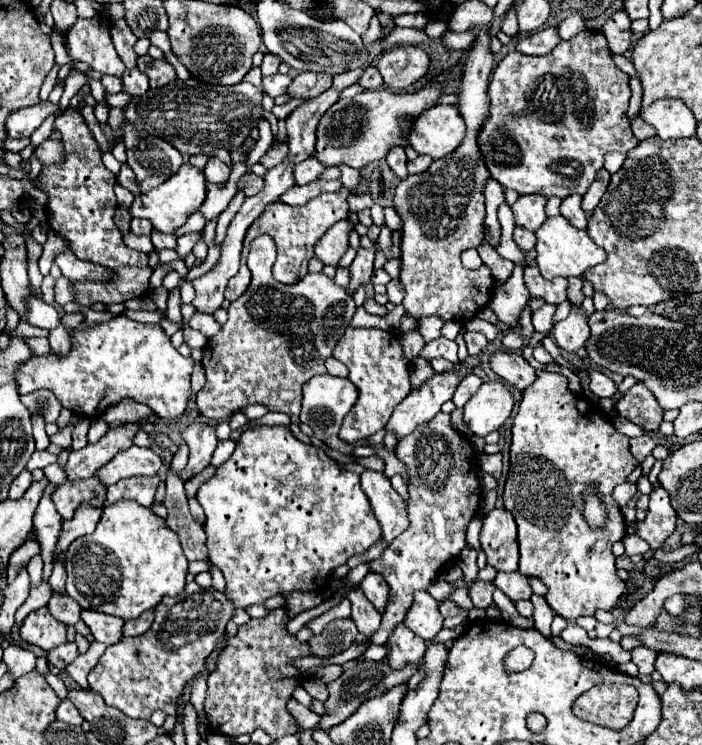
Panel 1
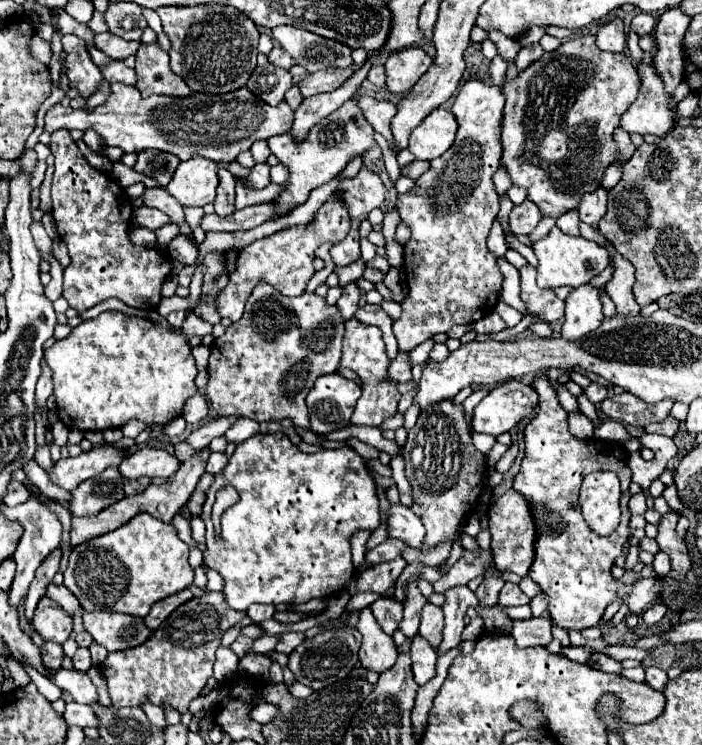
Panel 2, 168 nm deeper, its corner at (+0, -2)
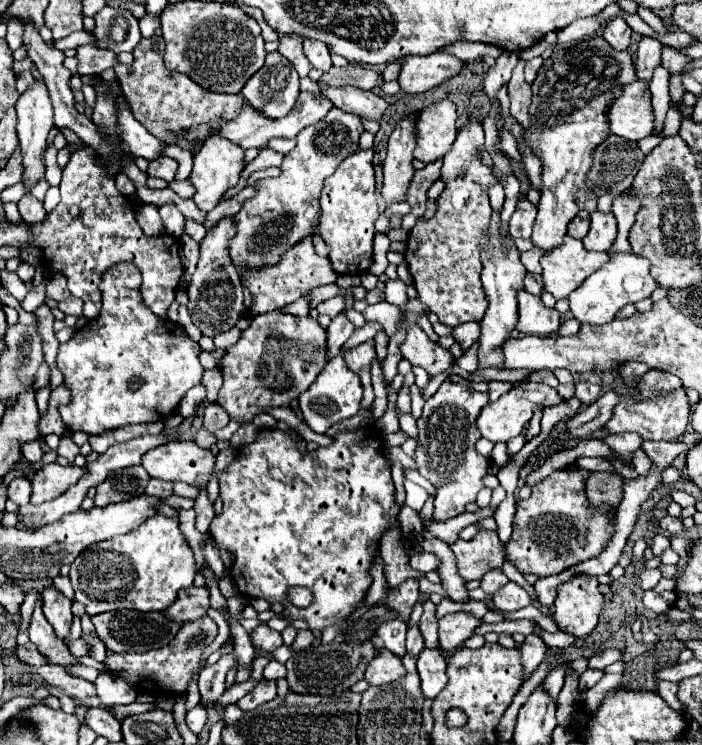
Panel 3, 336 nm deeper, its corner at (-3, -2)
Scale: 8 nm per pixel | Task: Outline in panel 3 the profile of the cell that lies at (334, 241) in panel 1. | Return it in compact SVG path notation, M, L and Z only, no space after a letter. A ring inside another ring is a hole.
M372 149L356 151L344 159L334 175L324 183L320 205L320 233L326 245L330 247L330 261L336 273L340 275L362 275L372 265L372 239L374 239L374 221L378 219L376 203L376 181L372 169Z

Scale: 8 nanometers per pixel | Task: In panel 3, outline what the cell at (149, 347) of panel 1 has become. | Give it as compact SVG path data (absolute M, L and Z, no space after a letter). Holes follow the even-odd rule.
M122 263L110 269L100 283L102 311L96 319L88 321L74 337L60 345L56 365L64 375L64 385L70 391L70 403L60 407L62 421L70 431L84 431L88 435L100 435L108 429L164 421L176 413L182 397L188 389L202 383L204 367L198 361L200 345L188 337L188 333L168 319L158 319L140 297L140 273L134 265Z

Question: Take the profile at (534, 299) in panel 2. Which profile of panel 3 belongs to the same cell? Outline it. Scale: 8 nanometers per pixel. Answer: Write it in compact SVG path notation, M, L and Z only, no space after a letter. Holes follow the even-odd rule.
M524 289L518 291L518 325L516 329L526 335L548 337L560 327L560 313L546 307L538 295L532 295Z

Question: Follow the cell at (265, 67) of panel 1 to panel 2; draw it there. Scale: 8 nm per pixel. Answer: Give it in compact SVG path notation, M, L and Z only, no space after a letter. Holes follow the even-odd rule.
M275 45L267 57L269 57L269 61L275 63L277 67L285 67L285 69L289 69L289 67L297 65L295 59L293 59L293 57L283 49L283 47L279 47L279 45Z

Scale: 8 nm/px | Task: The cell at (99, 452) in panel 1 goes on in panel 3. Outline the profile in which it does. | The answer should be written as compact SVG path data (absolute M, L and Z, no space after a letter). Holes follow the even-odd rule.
M58 463L44 465L32 477L32 503L44 503L56 499L56 495L62 495L64 491L68 491L68 487L74 487L86 473L88 473L86 465L84 467L76 465L64 467Z

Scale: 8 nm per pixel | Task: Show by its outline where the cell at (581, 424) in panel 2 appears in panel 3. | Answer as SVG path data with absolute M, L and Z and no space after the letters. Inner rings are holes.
M520 381L520 383L514 383L514 387L510 391L506 391L498 401L494 403L488 403L484 407L484 411L480 411L478 415L478 429L482 433L482 437L498 443L498 441L510 441L512 437L520 435L528 421L532 419L534 411L540 409L540 407L554 407L554 405L560 405L564 403L564 399L560 397L560 393L548 385L540 385L540 383L532 383L532 381Z

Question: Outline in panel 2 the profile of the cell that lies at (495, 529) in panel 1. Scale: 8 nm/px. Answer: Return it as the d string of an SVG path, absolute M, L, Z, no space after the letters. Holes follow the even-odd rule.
M509 489L503 497L497 499L497 505L489 509L489 529L493 535L491 549L495 555L497 569L513 571L519 577L525 577L535 559L533 551L535 551L535 539L537 539L537 525L535 525L533 513L529 509L529 501L515 489Z

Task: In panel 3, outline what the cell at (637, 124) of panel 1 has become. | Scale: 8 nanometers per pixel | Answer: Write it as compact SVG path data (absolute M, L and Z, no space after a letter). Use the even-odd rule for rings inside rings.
M670 108L666 114L664 128L662 131L663 137L675 135L678 133L680 128L680 114L676 109Z

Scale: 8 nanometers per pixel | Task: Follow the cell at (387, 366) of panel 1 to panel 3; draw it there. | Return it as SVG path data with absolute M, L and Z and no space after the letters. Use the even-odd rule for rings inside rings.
M366 341L366 343L360 343L358 347L344 351L344 361L354 373L370 373L374 357L376 357L374 341Z

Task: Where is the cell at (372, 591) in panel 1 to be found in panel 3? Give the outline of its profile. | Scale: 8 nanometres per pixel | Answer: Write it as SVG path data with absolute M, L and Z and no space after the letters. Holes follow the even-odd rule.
M394 619L394 621L386 621L386 623L378 625L376 635L380 637L380 643L386 649L390 649L394 655L402 657L406 653L406 647L404 647L406 629L408 629L408 625L402 619Z

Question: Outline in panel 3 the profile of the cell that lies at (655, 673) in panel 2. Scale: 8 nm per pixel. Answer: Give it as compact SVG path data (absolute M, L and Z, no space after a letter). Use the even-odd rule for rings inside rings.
M658 681L658 693L662 695L662 699L676 711L680 711L680 701L676 697L676 691L678 691L678 683L672 683L672 681Z

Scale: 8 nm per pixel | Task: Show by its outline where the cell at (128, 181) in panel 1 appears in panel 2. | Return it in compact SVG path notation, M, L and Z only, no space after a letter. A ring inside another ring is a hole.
M145 189L145 203L149 207L157 207L161 211L165 211L173 223L179 223L179 229L181 229L181 235L189 237L193 243L193 231L191 227L185 223L185 213L183 213L183 207L181 203L177 203L177 199L173 199L165 189Z

